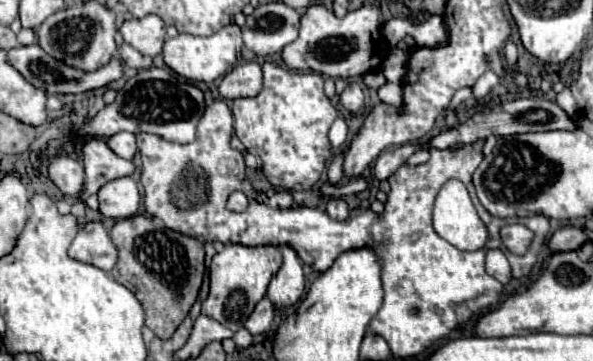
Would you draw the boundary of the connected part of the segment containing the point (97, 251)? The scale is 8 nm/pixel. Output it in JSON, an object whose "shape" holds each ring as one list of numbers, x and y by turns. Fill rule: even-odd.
{"shape":[[89,222,79,228,75,240,69,246,69,256,105,272,109,272,117,262,117,250,101,222]]}

